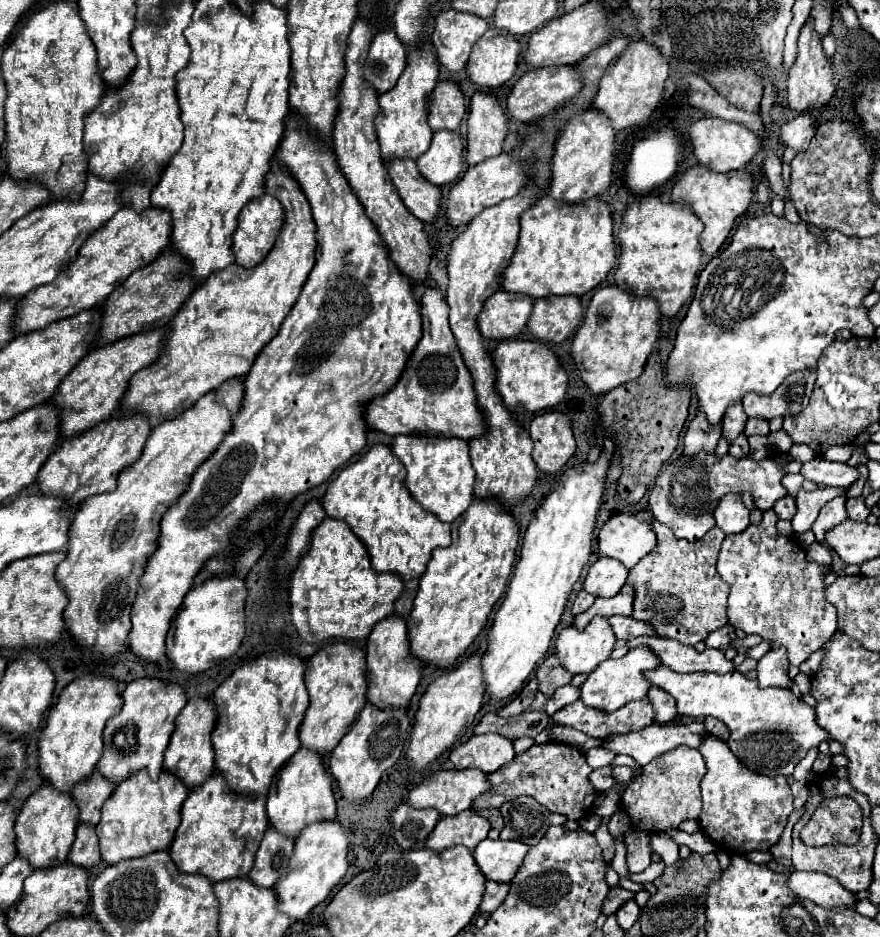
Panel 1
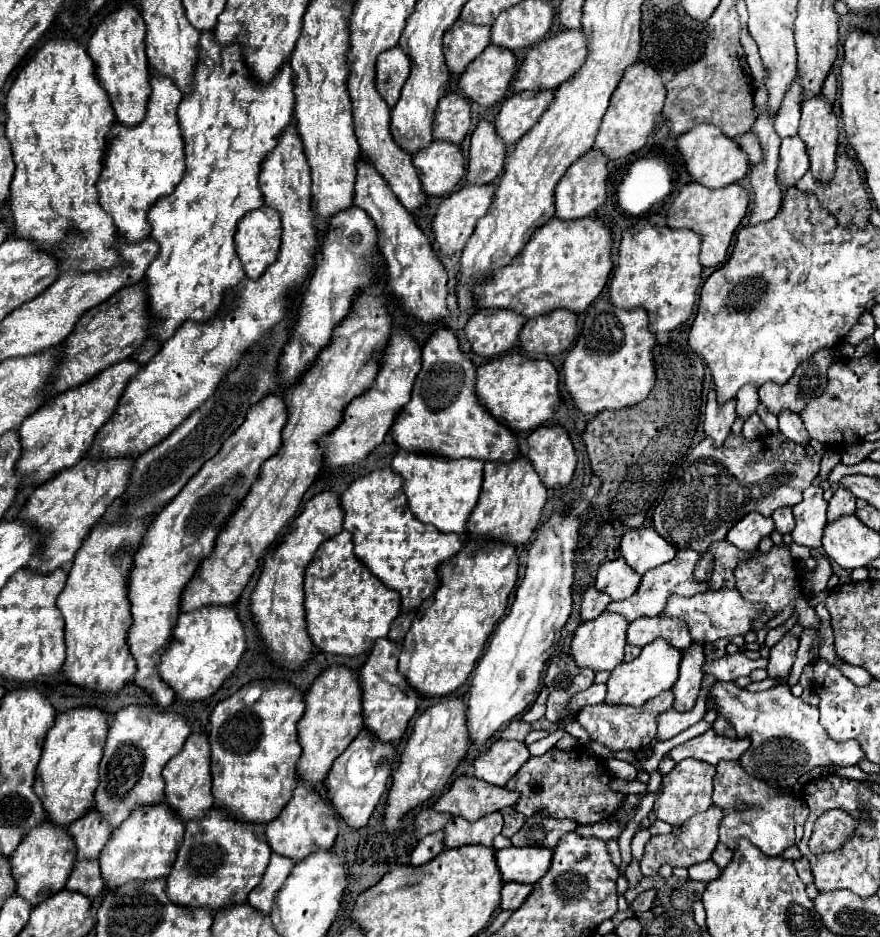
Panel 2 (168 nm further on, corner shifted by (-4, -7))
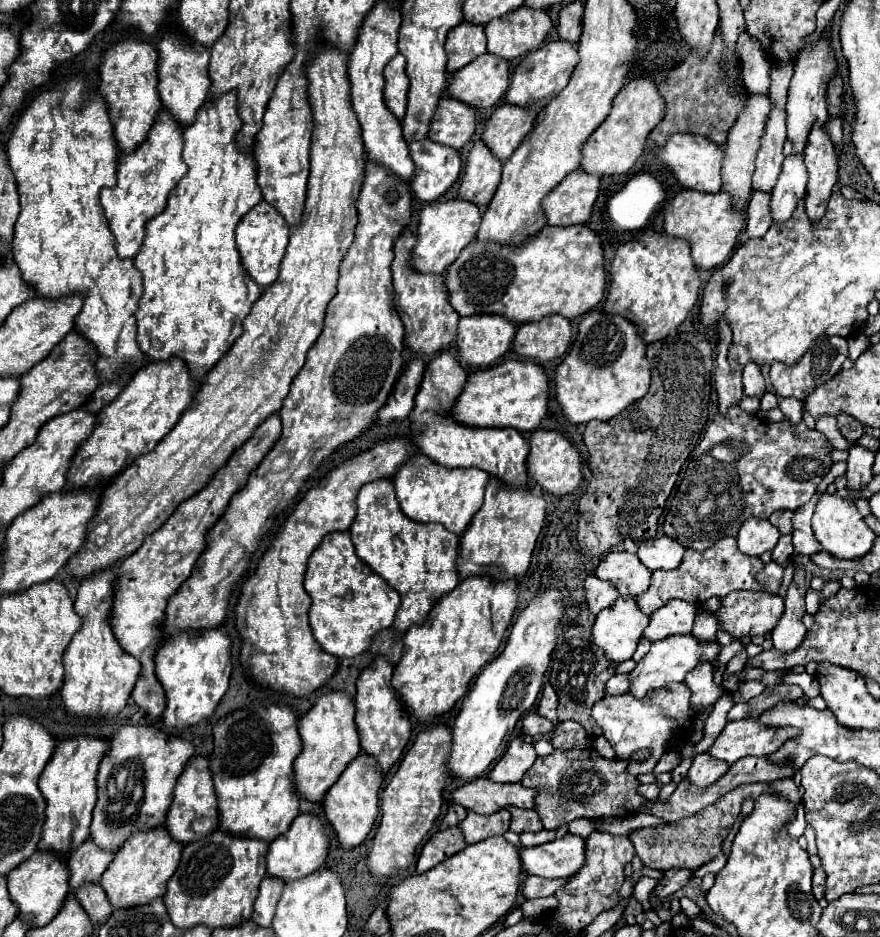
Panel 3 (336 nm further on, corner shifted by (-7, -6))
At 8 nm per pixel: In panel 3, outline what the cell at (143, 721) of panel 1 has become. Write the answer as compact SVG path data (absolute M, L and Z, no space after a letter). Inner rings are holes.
M121 725L99 765L97 805L93 809L91 837L103 849L115 853L135 831L147 831L165 823L173 799L173 787L187 759L195 753L191 741L167 735L151 725Z

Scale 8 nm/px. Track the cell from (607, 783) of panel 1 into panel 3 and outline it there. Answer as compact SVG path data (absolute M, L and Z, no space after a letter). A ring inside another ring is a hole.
M655 781L655 783L651 783L651 785L639 785L639 795L641 797L645 797L647 801L651 801L651 799L657 799L659 797L659 791L661 791L661 783L659 781Z

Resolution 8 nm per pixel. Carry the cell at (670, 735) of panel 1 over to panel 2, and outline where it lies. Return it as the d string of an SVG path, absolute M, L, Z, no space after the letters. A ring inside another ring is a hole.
M708 730L684 744L676 746L670 752L670 756L674 762L680 762L684 758L696 758L696 760L716 766L720 760L738 760L744 754L744 750L748 750L748 748L750 748L748 738L730 740L728 736Z

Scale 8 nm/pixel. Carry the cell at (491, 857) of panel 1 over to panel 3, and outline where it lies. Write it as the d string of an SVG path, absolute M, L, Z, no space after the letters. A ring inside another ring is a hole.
M567 835L539 847L521 847L519 857L527 875L545 879L569 877L583 865L583 837Z

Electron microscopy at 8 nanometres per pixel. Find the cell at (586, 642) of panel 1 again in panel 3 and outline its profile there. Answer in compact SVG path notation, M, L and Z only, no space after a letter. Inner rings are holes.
M619 597L613 607L597 615L591 629L591 643L603 649L609 661L623 663L631 659L647 623L649 617L639 611L635 597Z

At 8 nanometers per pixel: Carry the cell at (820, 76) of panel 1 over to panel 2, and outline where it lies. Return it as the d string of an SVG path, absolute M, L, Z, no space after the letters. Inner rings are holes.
M824 96L802 102L802 120L798 136L806 144L810 172L818 182L830 182L836 160L836 116Z

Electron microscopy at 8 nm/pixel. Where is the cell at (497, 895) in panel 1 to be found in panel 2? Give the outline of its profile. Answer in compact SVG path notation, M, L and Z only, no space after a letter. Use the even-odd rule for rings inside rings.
M506 882L502 888L502 910L516 910L520 908L520 904L524 904L524 900L528 898L528 894L532 892L532 884L520 884L520 882Z

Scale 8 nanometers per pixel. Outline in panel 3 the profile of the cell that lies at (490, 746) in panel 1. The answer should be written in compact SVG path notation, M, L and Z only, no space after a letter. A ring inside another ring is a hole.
M515 737L509 743L507 753L489 771L489 779L497 783L519 783L535 759L537 755L533 745L525 743L521 737Z

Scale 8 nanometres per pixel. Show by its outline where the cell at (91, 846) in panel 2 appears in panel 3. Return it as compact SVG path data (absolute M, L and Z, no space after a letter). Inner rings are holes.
M89 837L85 843L81 843L77 849L69 855L69 869L71 869L71 891L75 891L83 881L99 881L107 865L111 863L113 855Z

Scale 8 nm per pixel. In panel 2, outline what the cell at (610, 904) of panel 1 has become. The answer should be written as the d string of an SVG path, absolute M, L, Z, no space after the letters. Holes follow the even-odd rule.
M652 888L652 890L646 890L644 894L640 894L636 900L634 900L634 904L630 906L636 914L638 912L646 912L646 910L650 910L652 908L652 904L654 904L654 900L656 900L656 888Z

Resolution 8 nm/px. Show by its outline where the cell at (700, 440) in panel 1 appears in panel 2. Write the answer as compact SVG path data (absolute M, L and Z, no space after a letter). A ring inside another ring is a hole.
M712 388L708 392L704 416L706 416L704 418L706 436L712 438L716 446L720 446L724 442L724 438L730 434L730 428L736 420L736 400L724 402L724 406L720 406L720 402L716 402L716 390Z

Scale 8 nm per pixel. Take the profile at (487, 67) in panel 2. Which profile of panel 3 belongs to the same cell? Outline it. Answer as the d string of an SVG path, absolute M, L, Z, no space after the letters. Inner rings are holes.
M485 53L453 75L449 95L473 107L491 107L503 99L507 87L509 61Z

